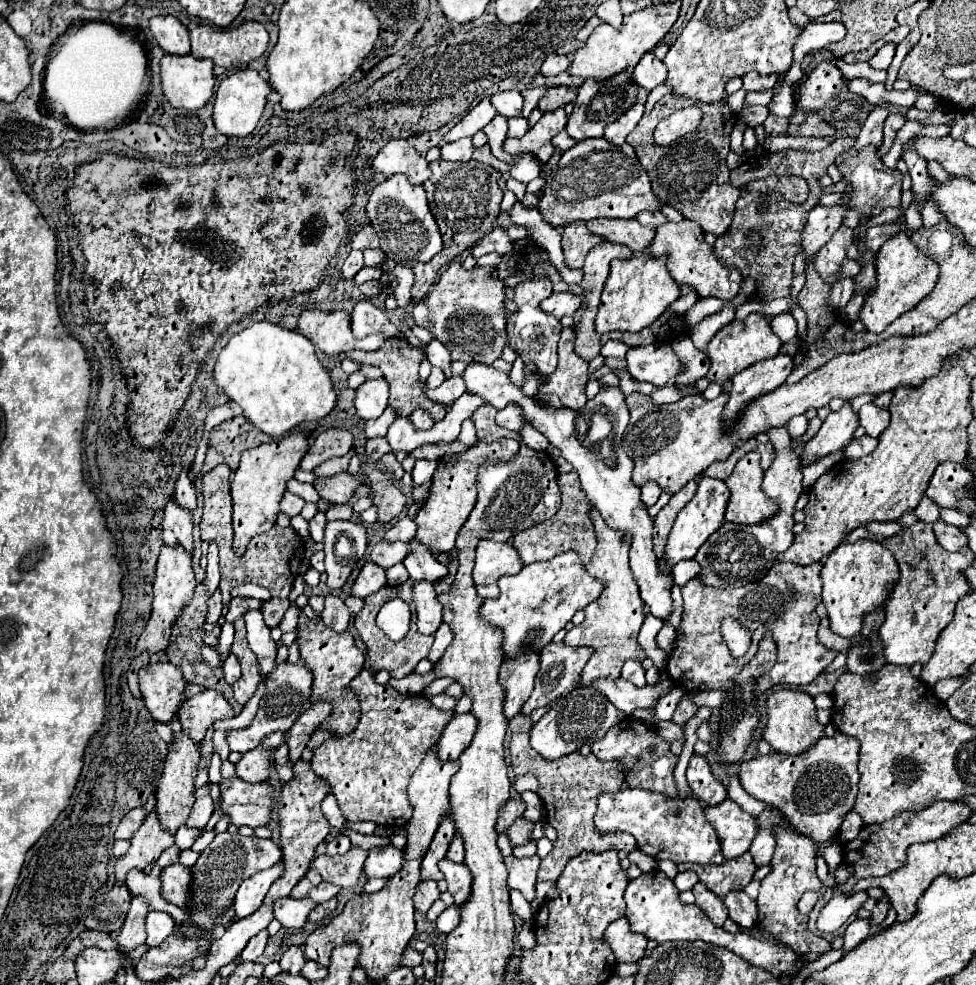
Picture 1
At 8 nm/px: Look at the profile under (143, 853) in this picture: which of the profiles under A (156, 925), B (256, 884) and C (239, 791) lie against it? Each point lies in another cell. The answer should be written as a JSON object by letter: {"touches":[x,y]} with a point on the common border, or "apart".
{"A":"apart","B":"apart","C":"apart"}

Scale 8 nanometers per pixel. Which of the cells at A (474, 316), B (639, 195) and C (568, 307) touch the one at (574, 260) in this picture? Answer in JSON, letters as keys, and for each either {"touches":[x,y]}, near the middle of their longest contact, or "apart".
{"A":"apart","B":{"touches":[573,221]},"C":"apart"}

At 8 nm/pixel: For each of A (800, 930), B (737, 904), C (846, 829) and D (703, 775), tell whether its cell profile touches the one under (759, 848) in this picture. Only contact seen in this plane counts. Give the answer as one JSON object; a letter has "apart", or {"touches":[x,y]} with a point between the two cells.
{"A":{"touches":[774,839]},"B":"apart","C":"apart","D":"apart"}

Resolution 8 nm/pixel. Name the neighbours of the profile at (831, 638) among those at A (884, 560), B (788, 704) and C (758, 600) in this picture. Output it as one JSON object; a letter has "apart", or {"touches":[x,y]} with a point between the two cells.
{"A":{"touches":[837,633]},"B":"apart","C":{"touches":[821,641]}}

